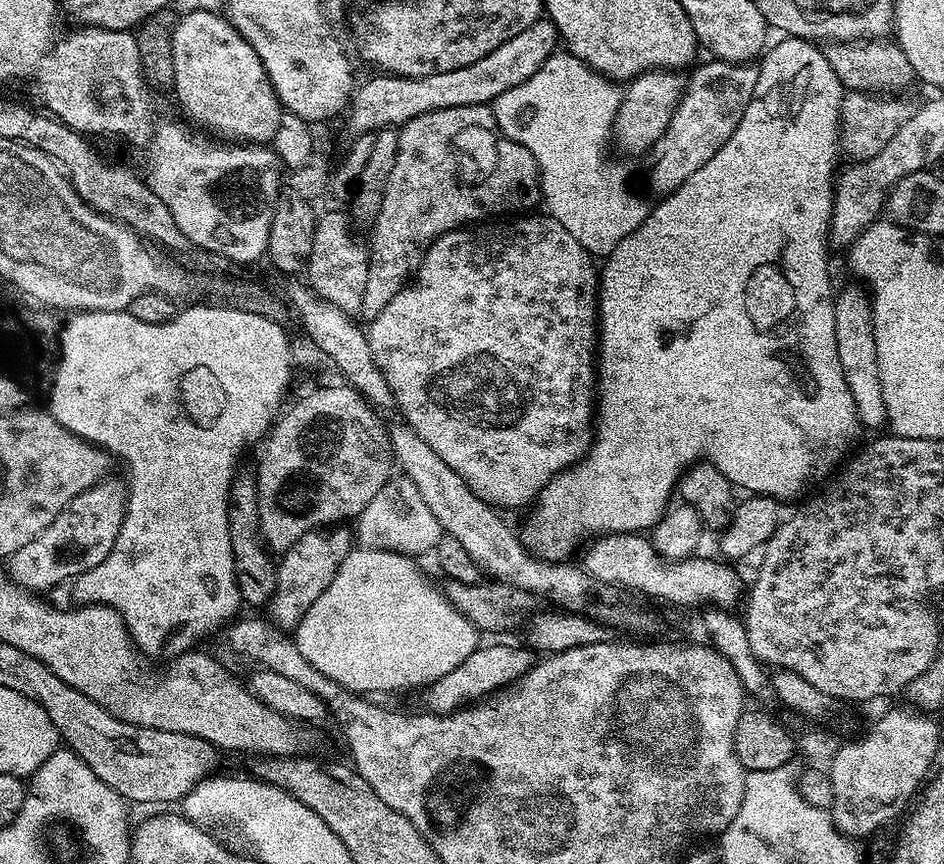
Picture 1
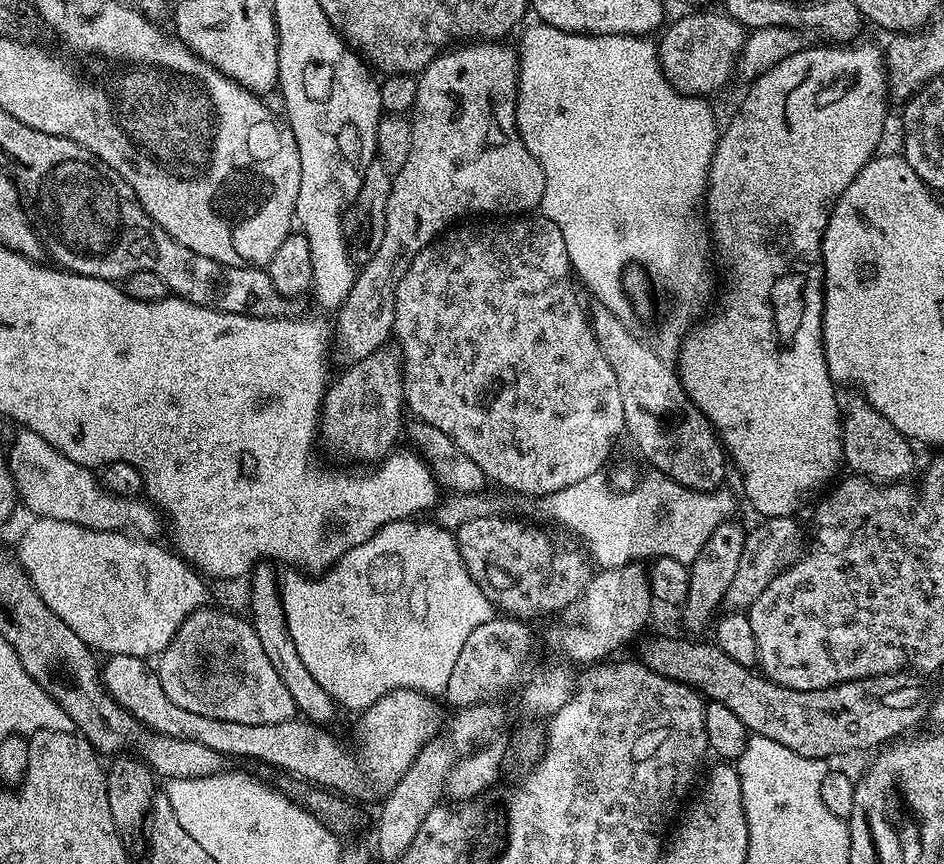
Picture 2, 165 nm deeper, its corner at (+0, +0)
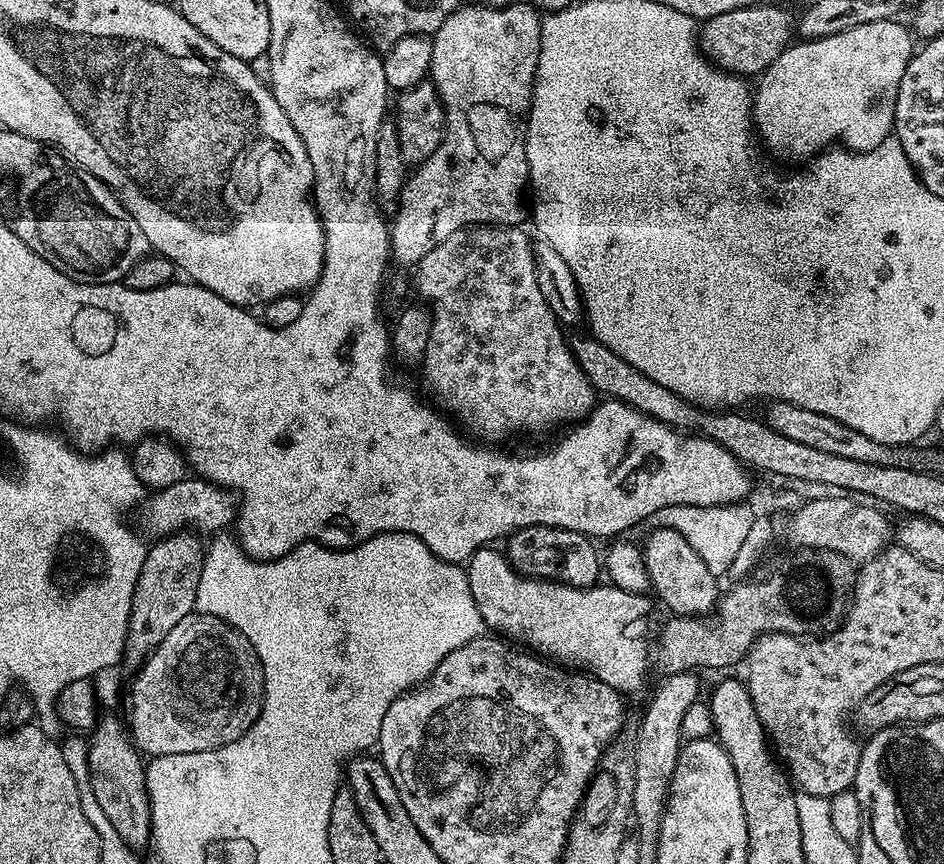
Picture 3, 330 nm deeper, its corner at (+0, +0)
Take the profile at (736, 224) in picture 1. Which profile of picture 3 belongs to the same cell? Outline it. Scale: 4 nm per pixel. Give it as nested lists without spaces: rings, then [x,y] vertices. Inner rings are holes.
[[[898,21],[866,22],[826,38],[801,39],[778,54],[772,65],[759,73],[760,85],[755,85],[752,97],[754,128],[763,147],[784,156],[811,158],[837,142],[855,152],[865,152],[889,139],[896,123],[896,91],[914,51],[909,25]]]

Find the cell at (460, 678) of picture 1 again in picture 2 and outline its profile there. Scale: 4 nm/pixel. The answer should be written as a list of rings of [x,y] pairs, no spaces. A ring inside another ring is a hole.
[[[108,656],[105,661],[102,664],[104,691],[153,732],[166,734],[170,738],[202,742],[202,746],[210,746],[210,750],[225,758],[245,756],[248,760],[261,760],[264,764],[308,780],[304,782],[337,794],[347,793],[356,802],[383,801],[430,739],[427,728],[428,719],[432,716],[433,697],[415,692],[412,688],[395,688],[359,713],[356,753],[351,756],[327,732],[327,727],[304,718],[250,726],[246,722],[222,722],[218,718],[190,714],[190,710],[182,710],[182,706],[174,706],[174,702],[166,698],[166,690],[162,690],[157,673],[153,669],[151,672],[141,657]]]

